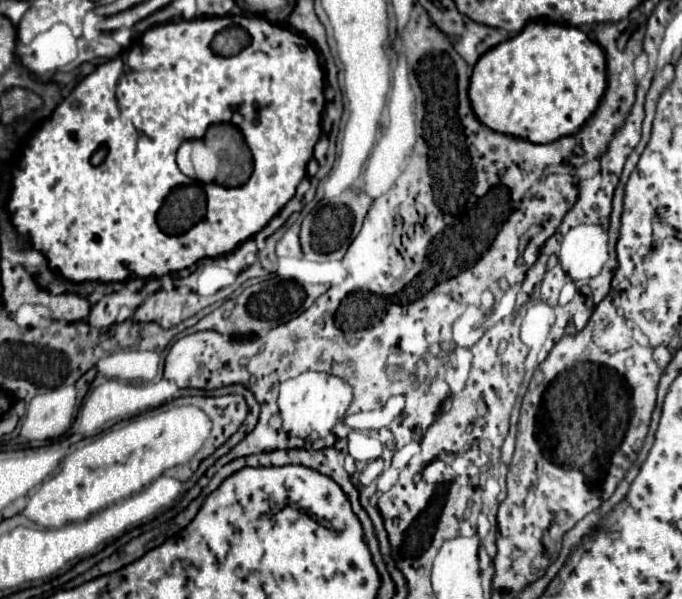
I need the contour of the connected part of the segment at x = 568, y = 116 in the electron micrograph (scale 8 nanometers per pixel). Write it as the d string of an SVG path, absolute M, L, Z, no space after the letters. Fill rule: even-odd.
M531 22L517 36L493 46L477 60L467 92L477 120L493 132L517 136L533 144L547 144L575 134L585 124L585 120L595 112L605 92L605 84L605 54L597 42L589 40L589 36L575 26Z

